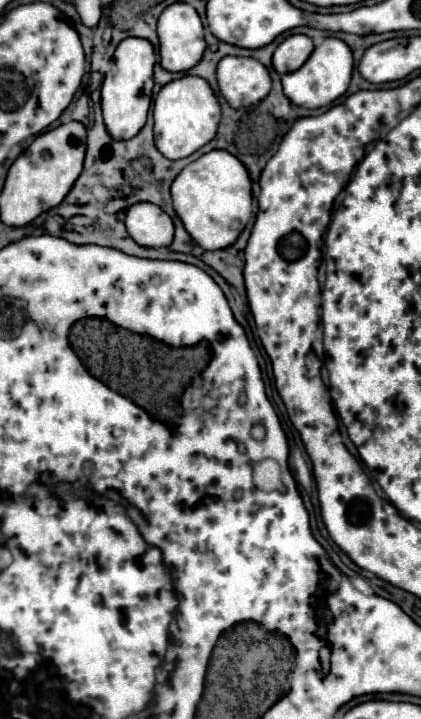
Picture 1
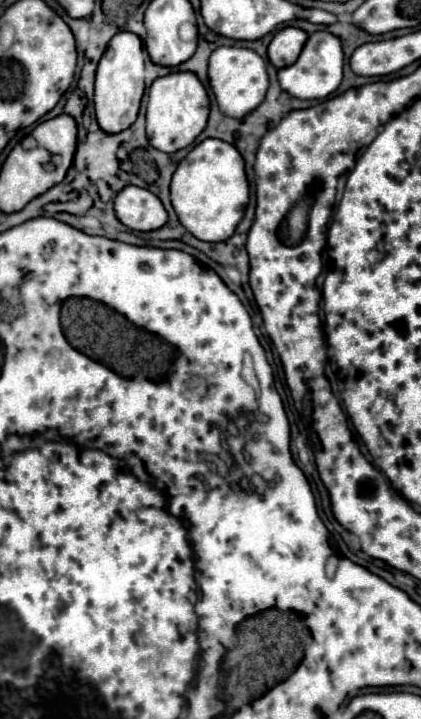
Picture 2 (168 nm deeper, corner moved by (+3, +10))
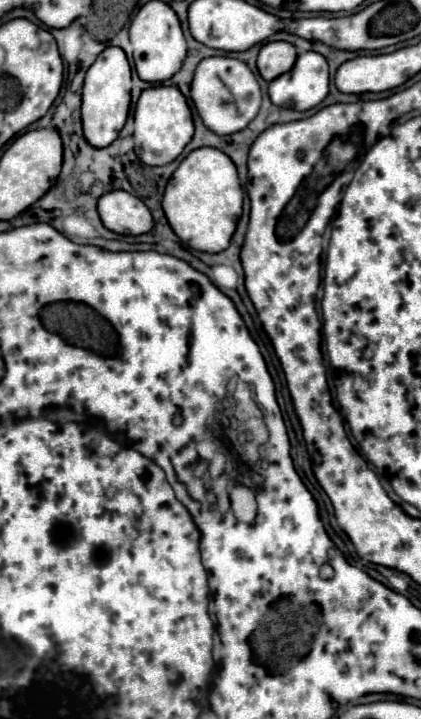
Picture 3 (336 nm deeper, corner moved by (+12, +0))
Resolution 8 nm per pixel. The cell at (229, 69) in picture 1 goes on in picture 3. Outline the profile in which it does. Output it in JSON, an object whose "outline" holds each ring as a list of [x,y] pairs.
{"outline":[[[208,57],[200,61],[194,73],[190,97],[208,129],[216,135],[232,135],[242,131],[258,113],[262,93],[254,73],[240,59],[232,57]]]}

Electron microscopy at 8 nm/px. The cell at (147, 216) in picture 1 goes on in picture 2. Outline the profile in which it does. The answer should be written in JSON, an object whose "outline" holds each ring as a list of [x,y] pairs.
{"outline":[[[127,185],[117,193],[115,213],[133,231],[153,231],[167,223],[167,211],[159,197],[137,185]]]}

